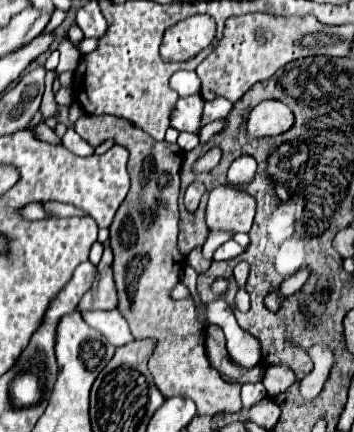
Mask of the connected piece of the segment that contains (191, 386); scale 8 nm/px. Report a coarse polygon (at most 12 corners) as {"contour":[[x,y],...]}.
{"contour":[[82,114],[94,148],[130,152],[110,224],[118,310],[164,398],[240,412],[180,282],[182,148]]}

